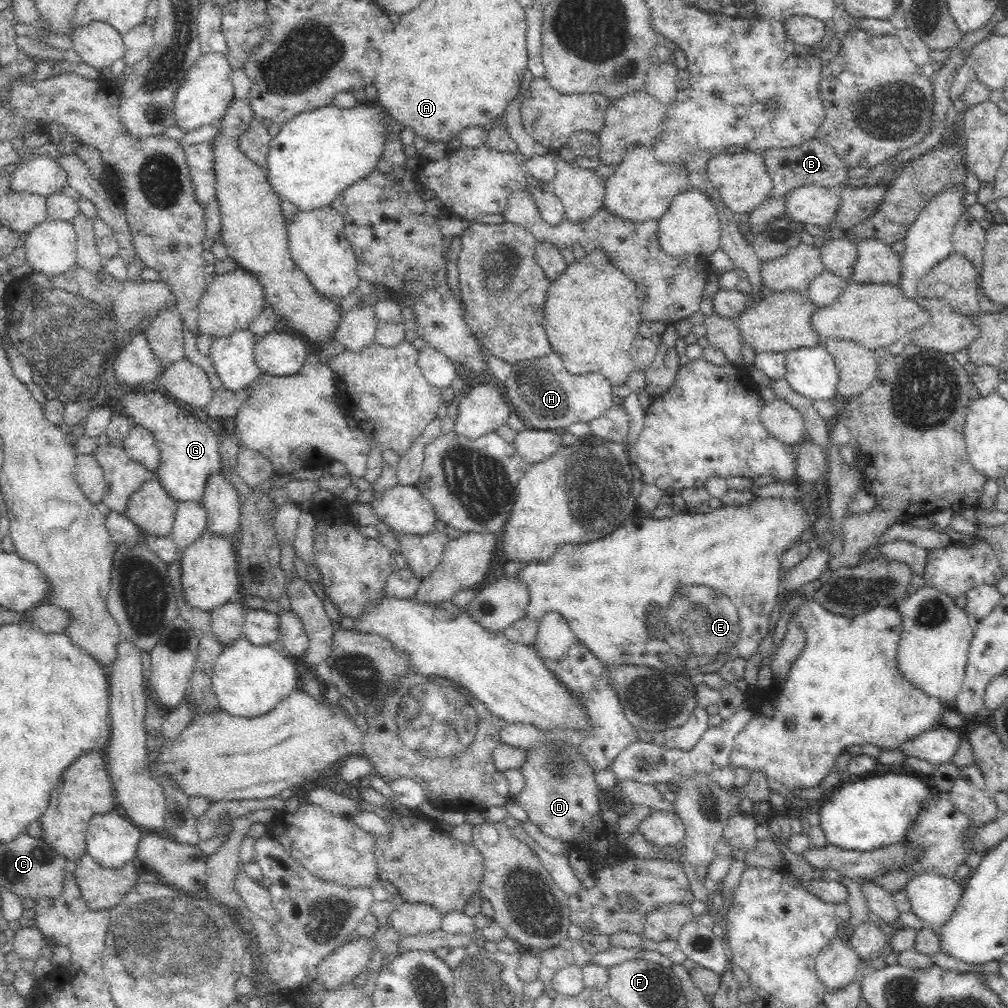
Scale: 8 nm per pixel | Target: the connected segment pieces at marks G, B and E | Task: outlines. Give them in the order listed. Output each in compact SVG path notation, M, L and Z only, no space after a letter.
M145 386L133 387L137 392L121 395L119 410L136 425L150 431L160 449L160 462L155 470L163 489L177 501L203 502L210 474L221 472L223 462L219 453L217 433L196 416L183 412L174 398Z
M816 138L801 142L798 146L788 148L767 148L760 151L764 159L764 167L772 179L772 188L769 196L778 198L785 196L792 189L817 185L839 190L849 183L848 171L845 162L837 156L834 149Z
M759 497L752 498L746 506L726 506L722 505L717 510L712 510L710 514L698 514L693 510L683 509L676 511L670 518L652 518L647 514L640 514L642 518L630 520L624 526L612 532L610 536L602 536L600 540L588 542L588 544L564 544L561 545L556 553L548 560L542 563L529 563L518 572L518 579L524 581L530 589L530 601L525 610L525 616L530 620L539 622L546 612L556 612L562 614L569 624L570 630L584 647L590 650L590 653L596 656L605 665L633 665L646 666L652 669L671 672L672 668L676 668L674 663L691 671L698 668L700 665L712 664L708 670L704 672L717 672L720 670L725 661L730 659L742 658L750 659L755 655L762 642L762 638L768 635L768 622L770 614L776 606L776 601L779 595L779 586L781 586L781 561L782 554L790 549L796 540L800 540L800 536L811 528L813 516L807 514L806 510L800 501L800 498L788 497Z

